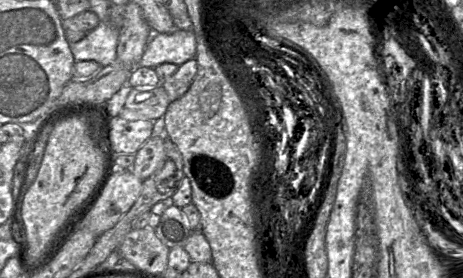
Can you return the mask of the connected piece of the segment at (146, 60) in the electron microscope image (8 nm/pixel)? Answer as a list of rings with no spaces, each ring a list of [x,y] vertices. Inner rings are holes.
[[[175,30],[172,33],[154,33],[138,63],[140,67],[155,68],[163,63],[181,66],[195,59],[196,37],[193,31]]]

